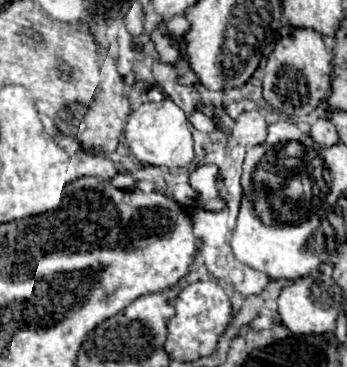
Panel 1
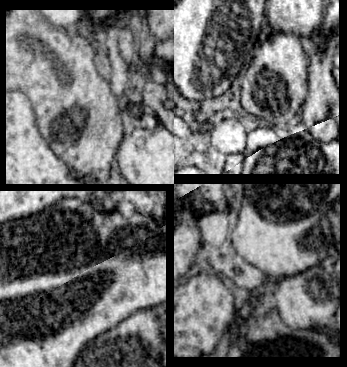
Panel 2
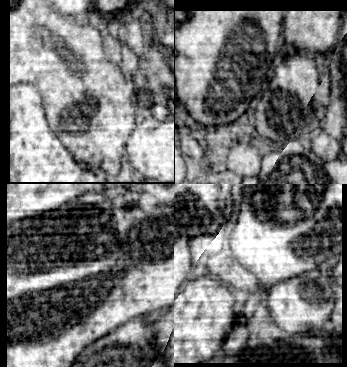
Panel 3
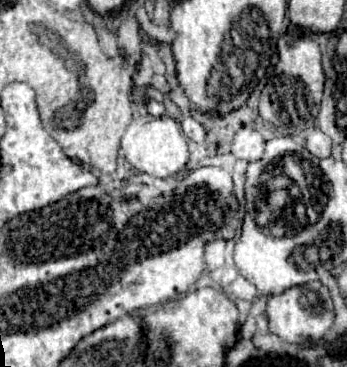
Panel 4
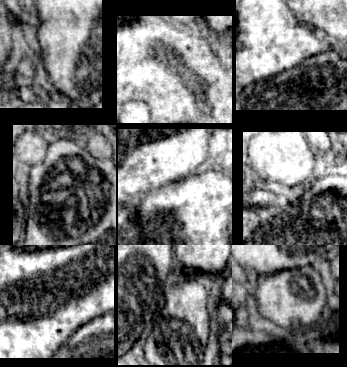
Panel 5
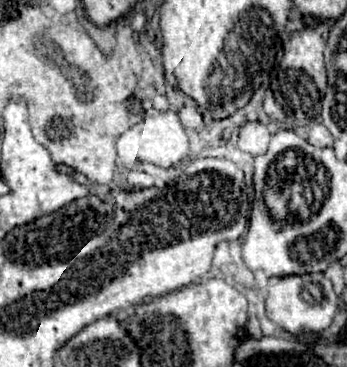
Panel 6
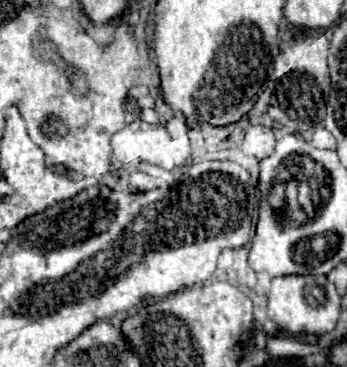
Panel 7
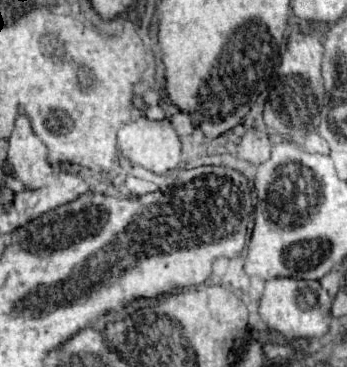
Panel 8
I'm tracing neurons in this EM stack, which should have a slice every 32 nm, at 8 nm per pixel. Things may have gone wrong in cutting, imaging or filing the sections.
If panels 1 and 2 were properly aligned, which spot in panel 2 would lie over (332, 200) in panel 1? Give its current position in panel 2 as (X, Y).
(331, 195)

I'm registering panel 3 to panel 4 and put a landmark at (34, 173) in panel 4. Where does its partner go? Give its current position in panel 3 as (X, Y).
(39, 177)

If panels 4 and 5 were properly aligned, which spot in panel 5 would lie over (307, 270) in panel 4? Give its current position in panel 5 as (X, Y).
(299, 255)

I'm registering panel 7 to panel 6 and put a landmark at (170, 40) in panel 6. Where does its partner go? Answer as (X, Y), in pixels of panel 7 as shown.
(166, 37)

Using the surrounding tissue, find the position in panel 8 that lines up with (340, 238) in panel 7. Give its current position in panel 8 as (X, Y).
(333, 243)

